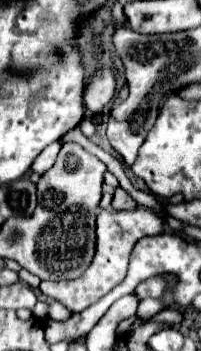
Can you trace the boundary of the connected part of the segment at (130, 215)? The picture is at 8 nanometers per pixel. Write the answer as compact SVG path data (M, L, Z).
M146 207L132 211L100 211L96 219L96 255L90 267L84 271L82 277L74 281L42 281L40 291L50 299L56 299L62 305L66 305L72 313L80 313L126 279L128 259L138 239L146 235L160 235L162 231L164 231L162 217Z

